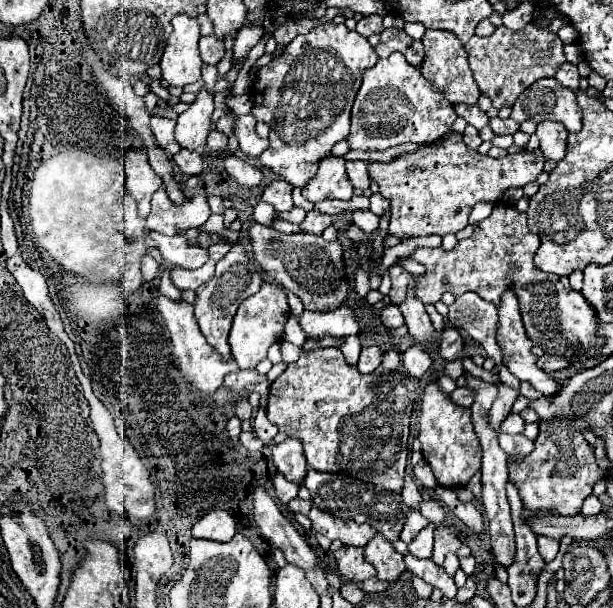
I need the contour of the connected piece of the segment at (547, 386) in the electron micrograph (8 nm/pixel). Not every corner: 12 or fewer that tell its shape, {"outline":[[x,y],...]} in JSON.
{"outline":[[501,298],[497,342],[513,376],[553,398],[559,382],[537,368],[517,298]]}

